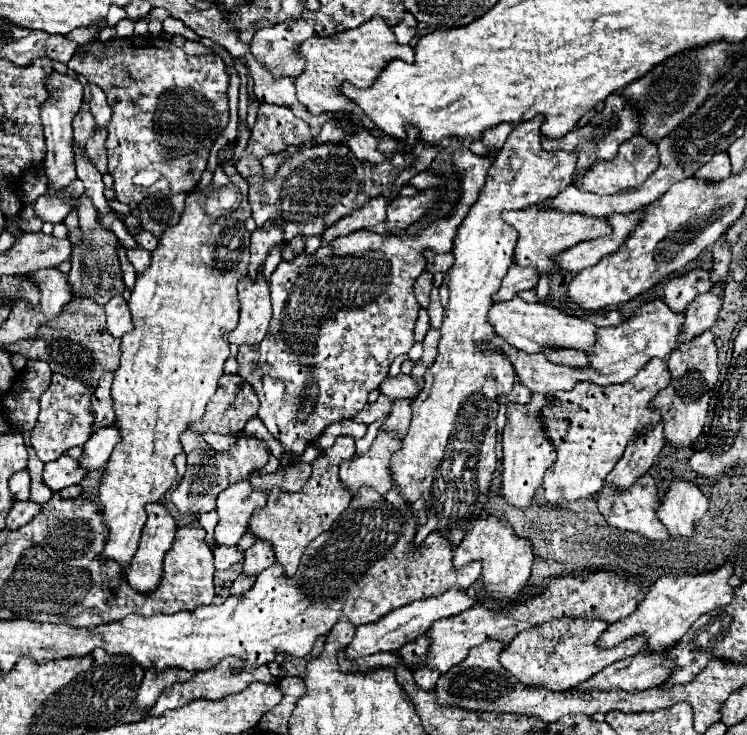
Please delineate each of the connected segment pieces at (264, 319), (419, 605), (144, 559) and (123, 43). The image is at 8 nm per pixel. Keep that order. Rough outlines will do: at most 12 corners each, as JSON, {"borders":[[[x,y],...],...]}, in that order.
{"borders":[[[239,280],[239,324],[227,340],[259,346],[271,320],[269,286]],[[459,588],[357,626],[349,660],[395,652],[435,620],[471,608]],[[161,504],[147,522],[127,582],[141,594],[163,580],[177,524]],[[87,42],[119,202],[191,192],[229,122],[221,56]]]}

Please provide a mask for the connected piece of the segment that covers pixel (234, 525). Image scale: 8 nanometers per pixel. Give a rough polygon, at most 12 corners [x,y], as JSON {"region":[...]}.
{"region":[[249,480],[217,498],[217,546],[237,546],[267,496]]}

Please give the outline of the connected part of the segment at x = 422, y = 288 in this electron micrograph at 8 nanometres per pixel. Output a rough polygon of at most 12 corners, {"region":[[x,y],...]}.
{"region":[[425,270],[413,286],[421,308],[429,306],[433,274]]}

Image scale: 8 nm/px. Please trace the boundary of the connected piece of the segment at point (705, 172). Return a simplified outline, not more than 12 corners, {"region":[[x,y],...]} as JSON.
{"region":[[719,152],[693,178],[721,182],[731,176],[727,152]]}

